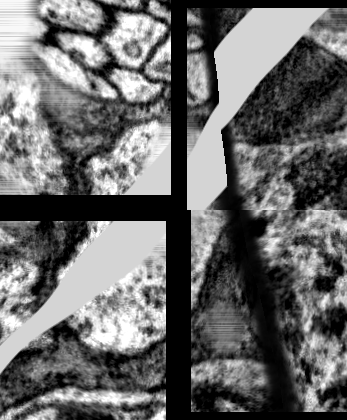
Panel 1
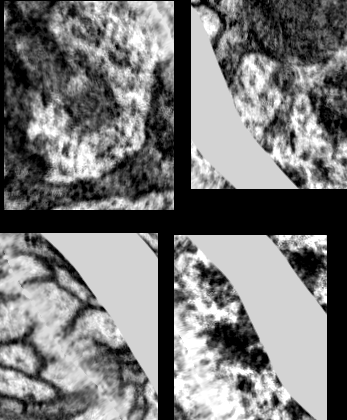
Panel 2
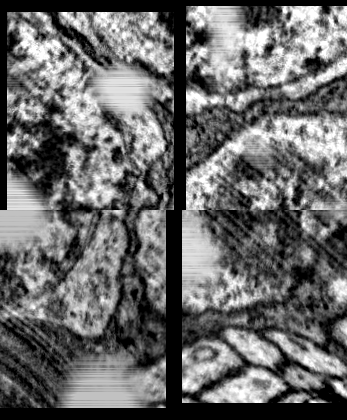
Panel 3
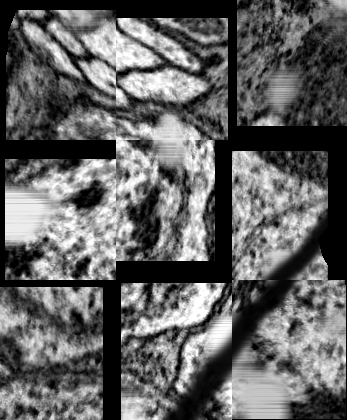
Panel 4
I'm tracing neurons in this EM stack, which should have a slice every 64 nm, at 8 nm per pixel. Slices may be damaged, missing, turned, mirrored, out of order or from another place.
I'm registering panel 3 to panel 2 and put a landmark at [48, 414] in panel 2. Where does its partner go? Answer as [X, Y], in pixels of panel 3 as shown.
[260, 310]

